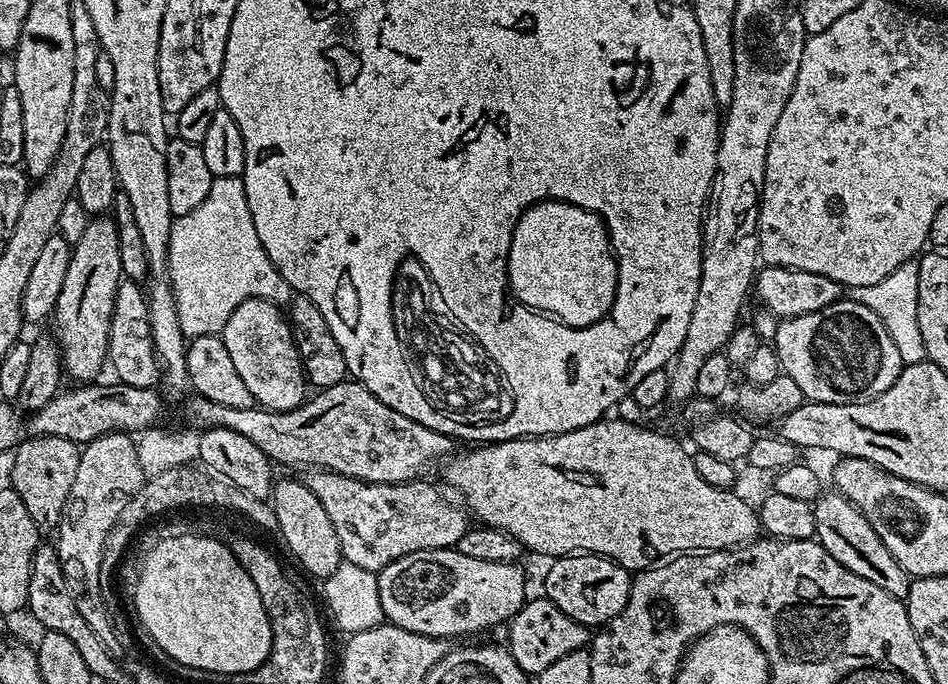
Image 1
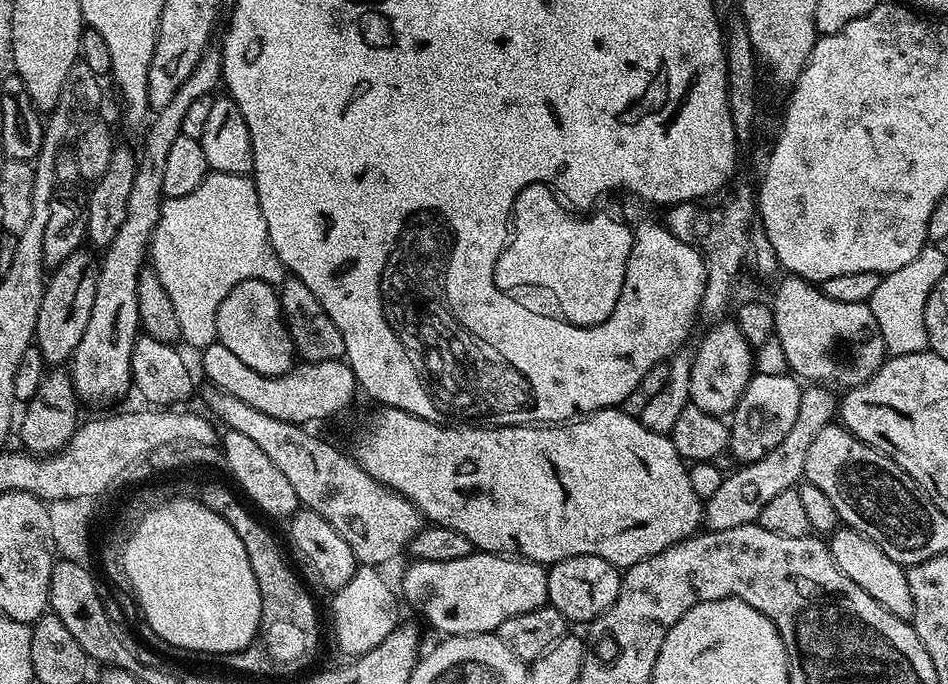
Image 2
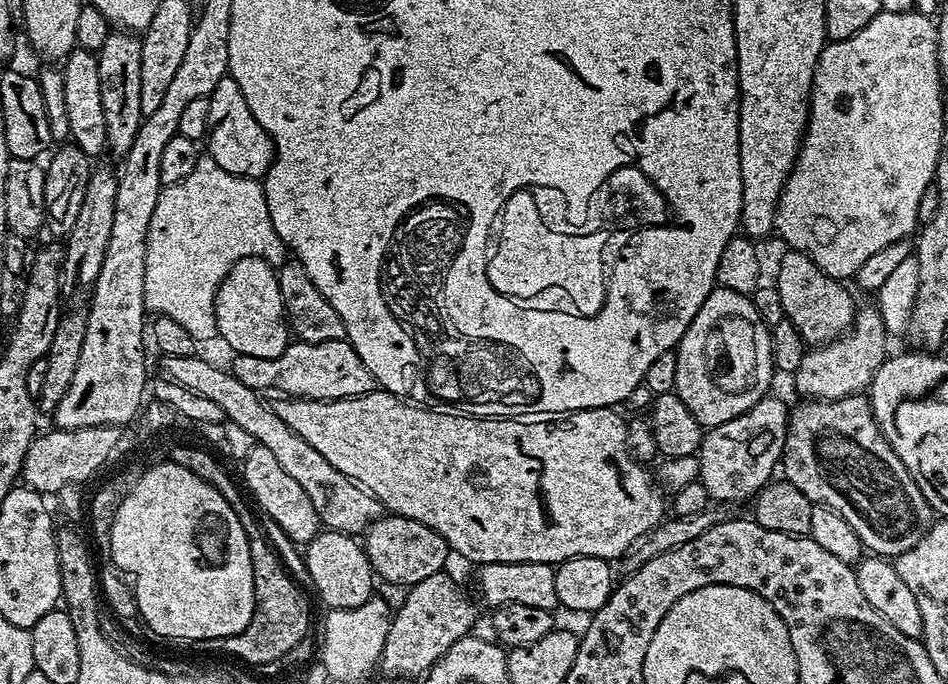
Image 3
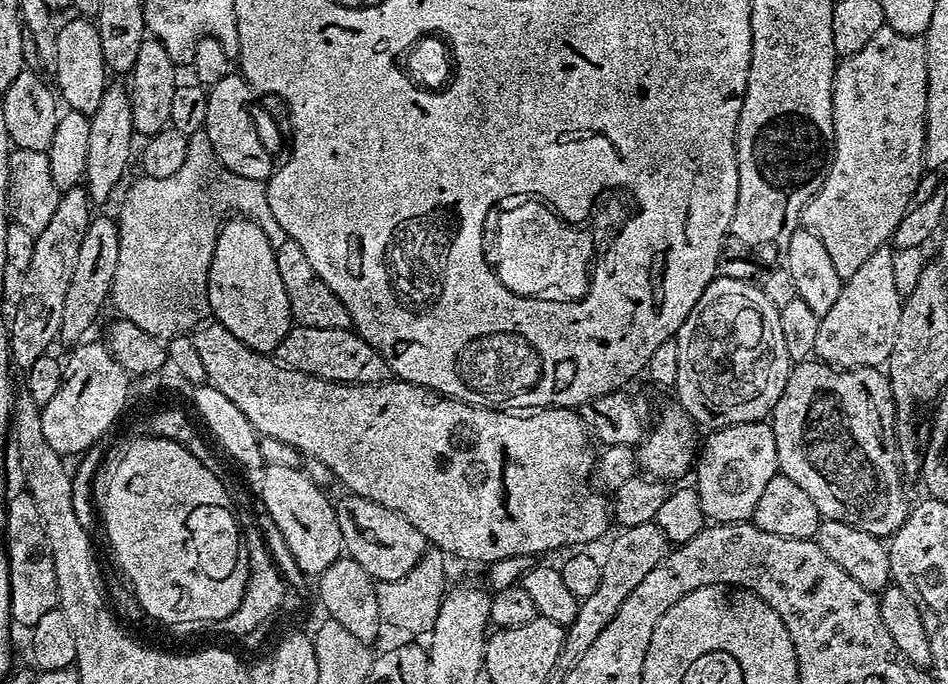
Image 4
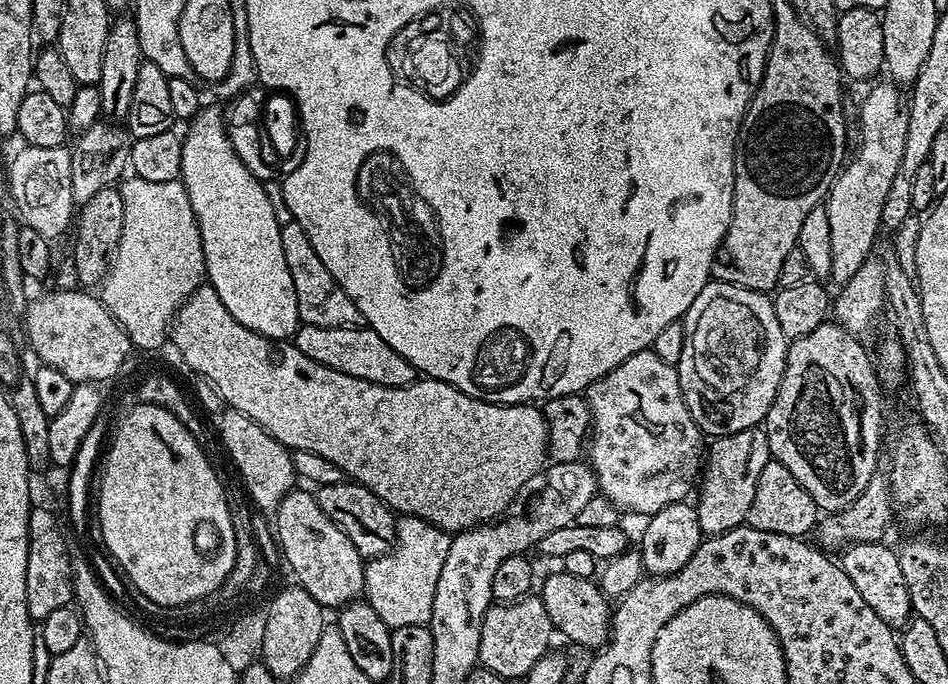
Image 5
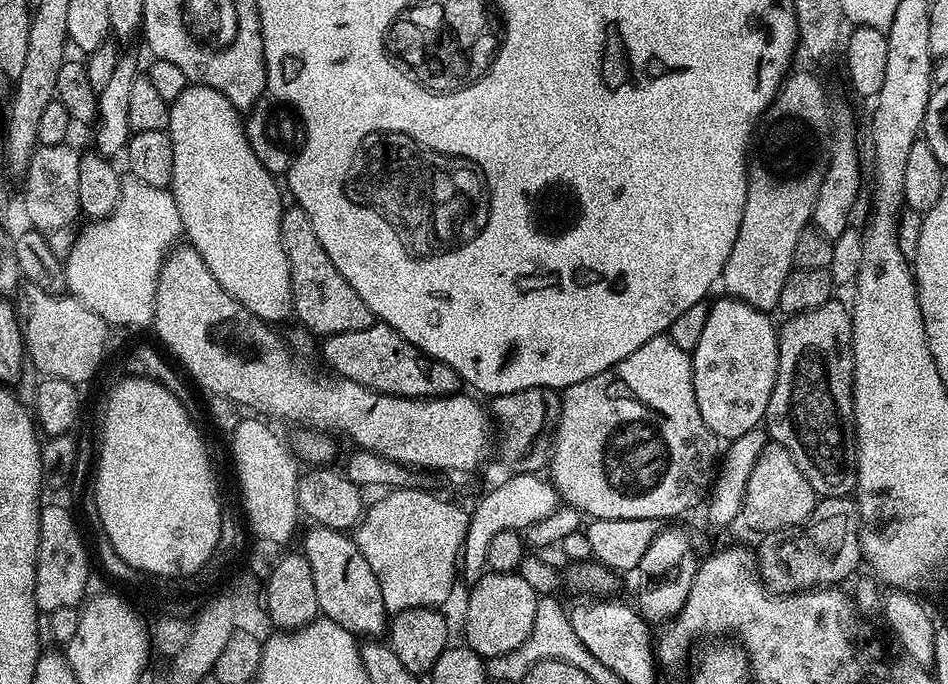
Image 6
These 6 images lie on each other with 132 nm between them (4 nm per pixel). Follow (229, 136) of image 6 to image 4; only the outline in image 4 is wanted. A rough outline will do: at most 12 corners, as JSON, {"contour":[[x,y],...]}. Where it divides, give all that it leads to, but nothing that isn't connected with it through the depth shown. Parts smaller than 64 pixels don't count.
{"contour":[[224,221],[208,271],[215,323],[275,353],[294,326],[276,249]]}

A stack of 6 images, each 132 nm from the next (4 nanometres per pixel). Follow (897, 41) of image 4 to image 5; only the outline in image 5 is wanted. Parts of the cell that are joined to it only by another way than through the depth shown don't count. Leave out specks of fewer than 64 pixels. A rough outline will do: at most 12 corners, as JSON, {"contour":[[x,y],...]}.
{"contour":[[873,83],[826,197],[830,280],[873,255],[906,150],[906,100]]}

